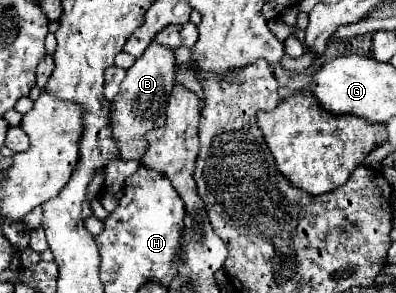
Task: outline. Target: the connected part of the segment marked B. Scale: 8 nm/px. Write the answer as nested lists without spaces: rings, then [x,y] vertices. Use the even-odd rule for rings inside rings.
[[[151,43],[147,47],[145,57],[139,57],[135,65],[127,69],[125,81],[111,103],[111,125],[121,151],[121,159],[139,161],[145,155],[147,149],[145,133],[151,131],[157,119],[165,113],[169,93],[175,85],[175,71],[177,71],[177,61],[173,49],[163,47],[159,43]]]

